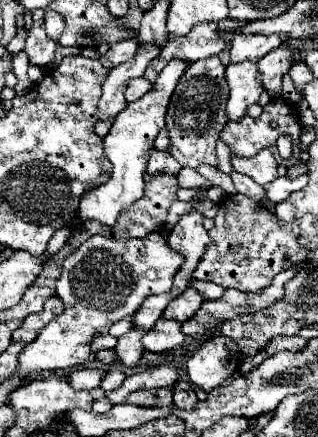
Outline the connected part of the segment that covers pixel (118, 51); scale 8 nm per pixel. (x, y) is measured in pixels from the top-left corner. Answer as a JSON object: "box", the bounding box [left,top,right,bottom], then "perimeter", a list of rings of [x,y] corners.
{"box":[106,38,138,66],"perimeter":[[[130,38],[130,40],[122,40],[122,42],[112,44],[112,48],[108,50],[106,58],[108,58],[114,66],[118,66],[118,64],[122,64],[122,62],[132,60],[132,58],[136,56],[136,52],[138,52],[138,38]]]}

